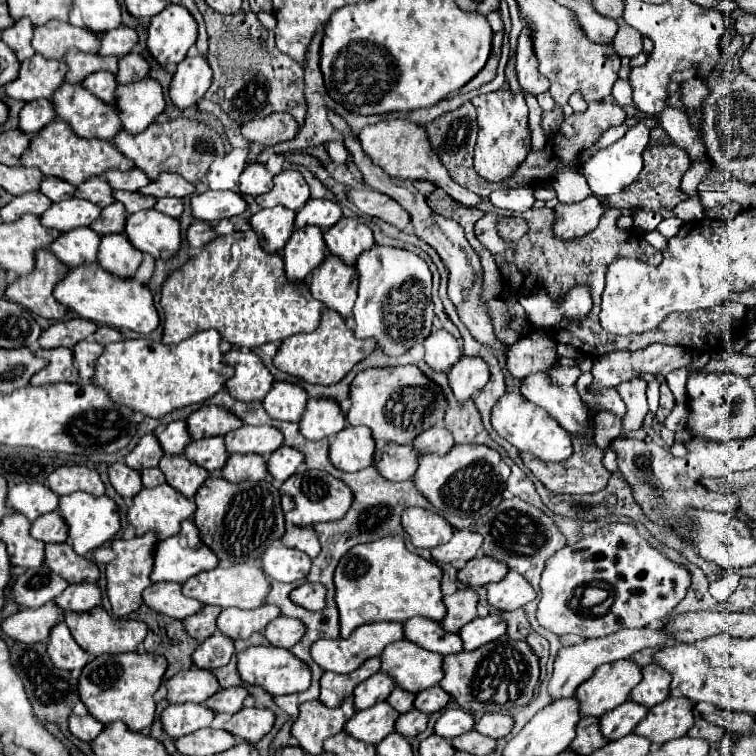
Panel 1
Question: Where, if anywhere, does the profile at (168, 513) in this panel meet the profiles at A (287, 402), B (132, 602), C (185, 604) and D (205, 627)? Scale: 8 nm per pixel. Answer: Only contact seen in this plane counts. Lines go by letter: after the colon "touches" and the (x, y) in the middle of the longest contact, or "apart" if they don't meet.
A: apart
B: touches (152, 533)
C: apart
D: apart

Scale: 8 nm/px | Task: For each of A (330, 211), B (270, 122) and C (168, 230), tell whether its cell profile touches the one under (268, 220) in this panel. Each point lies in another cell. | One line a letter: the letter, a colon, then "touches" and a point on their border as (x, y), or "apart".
A: touches (294, 220)
B: apart
C: apart

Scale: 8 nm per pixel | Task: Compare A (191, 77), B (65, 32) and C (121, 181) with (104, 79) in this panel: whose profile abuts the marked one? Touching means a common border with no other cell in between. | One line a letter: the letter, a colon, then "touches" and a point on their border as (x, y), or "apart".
A: apart
B: apart
C: apart

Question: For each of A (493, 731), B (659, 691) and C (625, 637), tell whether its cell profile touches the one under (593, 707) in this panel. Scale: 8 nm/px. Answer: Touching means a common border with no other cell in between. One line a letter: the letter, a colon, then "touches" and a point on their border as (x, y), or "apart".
A: apart
B: touches (636, 684)
C: touches (595, 671)

